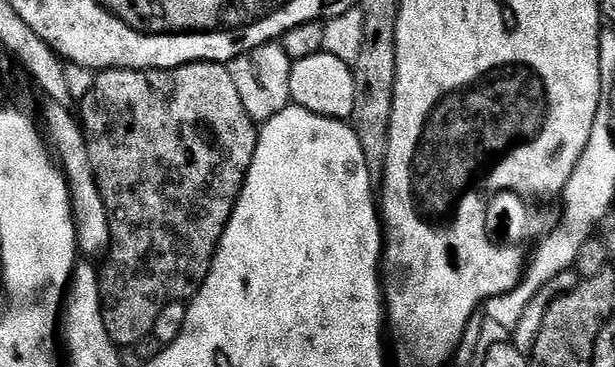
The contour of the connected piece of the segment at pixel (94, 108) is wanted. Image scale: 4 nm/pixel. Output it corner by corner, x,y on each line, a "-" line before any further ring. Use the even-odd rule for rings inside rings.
184,63
181,67
172,67
171,69
163,69
162,71
132,71
126,67
111,67
107,71
102,71
96,76
97,80
89,87
89,92
81,99
81,111
79,110
79,122
81,130
85,133
85,140
87,141
87,149
91,157
91,165
97,174
97,184
101,190
101,196
105,202
107,209
107,217
110,223
110,245
107,252
107,258
104,260
105,271
103,267
103,274
100,276
101,280
101,316
105,322
105,328
109,334
109,339
112,343
117,344
118,348
126,349
125,347
133,347
136,343
141,343
146,338
147,340
152,336
153,326
155,320
159,317
159,313
163,313
163,309
167,309
167,305
172,303
180,303
182,301
192,300
196,295
198,289
203,285
203,281
207,277
207,273
213,264
213,257
217,254
217,246
221,244
223,233
227,229
229,219
233,215
233,210
237,204
237,198
241,195
241,190
245,184
247,173
251,169
251,161
255,157
255,149
257,148
257,136
259,134
258,124
254,123
253,118
247,113
247,109
243,109
243,101
239,98
239,89
235,89
235,81
231,81
231,73
228,66
219,63

